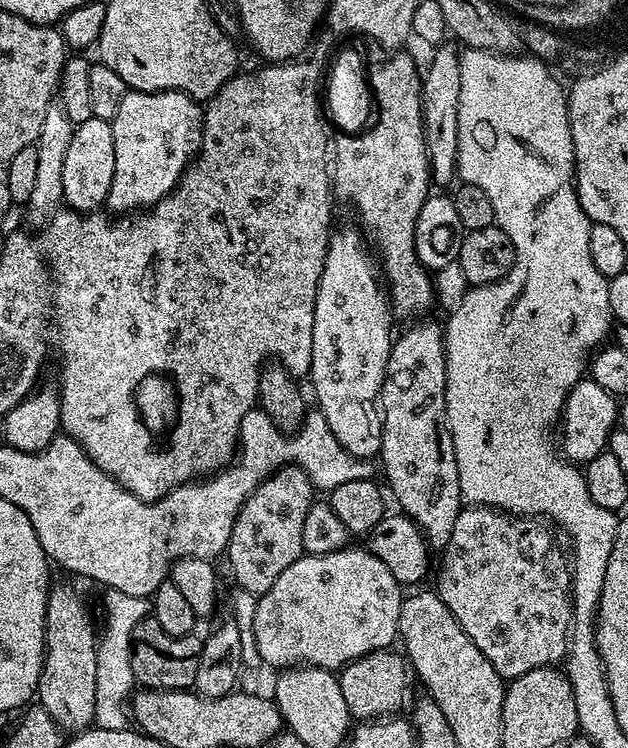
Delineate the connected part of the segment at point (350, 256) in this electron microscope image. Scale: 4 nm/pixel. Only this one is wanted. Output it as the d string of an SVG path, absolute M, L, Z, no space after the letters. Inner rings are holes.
M353 228L333 231L328 238L328 253L324 259L314 302L314 346L310 377L312 376L312 388L316 391L315 407L323 414L330 434L334 434L342 450L360 460L368 460L380 451L382 417L378 411L378 397L380 385L384 383L384 367L388 364L394 331L392 332L392 326L388 322L390 305L378 279L377 265L368 261L361 233Z

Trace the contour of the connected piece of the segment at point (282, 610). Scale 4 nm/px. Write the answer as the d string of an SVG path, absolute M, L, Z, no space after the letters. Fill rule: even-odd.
M345 546L338 549L337 552L322 553L320 555L305 554L299 560L294 561L290 566L286 566L280 574L278 574L273 585L270 586L256 602L254 610L254 618L252 626L254 628L254 642L258 646L258 654L261 661L266 663L275 670L283 670L286 668L295 668L297 666L311 666L313 668L326 668L329 670L339 670L345 664L356 660L360 656L365 656L371 652L377 652L379 648L388 648L391 640L397 639L400 631L400 605L402 603L402 585L396 580L394 574L389 570L386 564L379 561L378 558L368 551L367 547L352 548L353 546Z

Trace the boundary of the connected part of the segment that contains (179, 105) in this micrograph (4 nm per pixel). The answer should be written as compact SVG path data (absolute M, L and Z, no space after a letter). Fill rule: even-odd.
M125 91L110 123L114 138L114 178L110 182L106 204L116 214L128 214L133 210L157 204L163 196L168 195L180 180L184 169L200 151L200 139L204 133L204 113L201 105L184 92Z

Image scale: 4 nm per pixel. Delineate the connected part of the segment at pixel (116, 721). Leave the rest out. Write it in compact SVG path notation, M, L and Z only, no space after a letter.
M113 588L107 589L103 594L104 629L99 629L96 641L96 710L99 727L122 732L130 724L129 715L125 710L126 699L137 687L134 670L130 666L132 635L138 622L149 619L150 600L147 596L122 594L122 590Z

